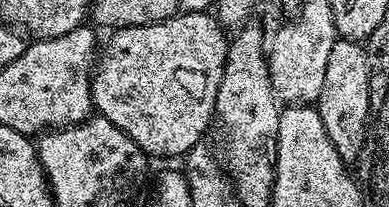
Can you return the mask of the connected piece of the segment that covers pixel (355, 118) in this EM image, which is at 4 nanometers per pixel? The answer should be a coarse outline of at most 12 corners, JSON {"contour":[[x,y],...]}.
{"contour":[[359,42],[328,51],[316,108],[332,147],[366,145],[370,68]]}

